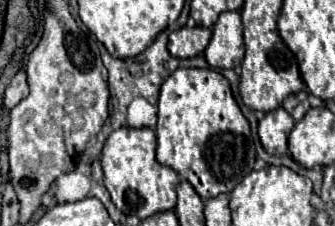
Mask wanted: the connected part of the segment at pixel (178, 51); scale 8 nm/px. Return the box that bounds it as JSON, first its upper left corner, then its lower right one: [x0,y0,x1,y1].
[168,28,212,58]

